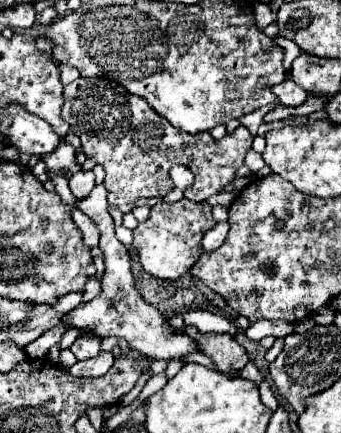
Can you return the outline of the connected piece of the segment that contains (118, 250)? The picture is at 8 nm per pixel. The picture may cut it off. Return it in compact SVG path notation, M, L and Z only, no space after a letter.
M95 185L91 195L79 203L79 209L91 217L99 231L101 231L101 241L99 247L103 251L103 263L105 263L105 273L101 279L101 293L89 303L79 305L71 313L63 317L63 321L71 323L77 329L91 329L101 337L123 337L127 339L131 349L137 349L139 353L145 353L151 359L161 359L161 361L171 361L179 359L183 361L187 355L199 351L197 341L193 341L189 335L183 331L173 333L171 327L167 325L167 319L149 303L141 299L141 295L133 287L133 275L131 275L131 257L125 249L125 245L115 237L115 223L113 217L107 213L107 191L103 185Z

